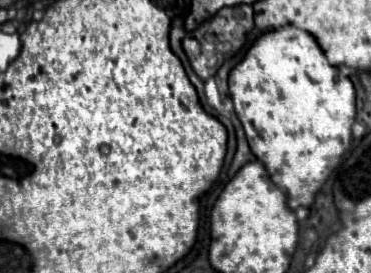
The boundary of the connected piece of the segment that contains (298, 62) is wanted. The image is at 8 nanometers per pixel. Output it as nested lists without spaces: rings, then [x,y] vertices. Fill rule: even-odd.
[[[287,25],[267,31],[255,41],[243,61],[229,75],[229,97],[233,99],[239,121],[243,123],[251,151],[259,161],[263,161],[271,181],[285,193],[289,207],[309,207],[315,201],[315,193],[323,187],[351,145],[355,89],[349,81],[349,69],[331,67],[313,35]]]

